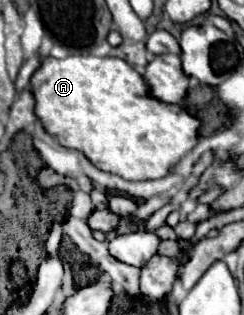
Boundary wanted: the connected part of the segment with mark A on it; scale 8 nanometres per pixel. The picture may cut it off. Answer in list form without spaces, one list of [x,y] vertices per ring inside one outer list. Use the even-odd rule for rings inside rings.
[[[73,54],[67,58],[45,58],[31,78],[35,114],[45,130],[65,148],[81,150],[99,170],[117,174],[125,180],[155,180],[177,168],[181,158],[199,144],[199,118],[191,116],[181,104],[165,104],[149,94],[143,76],[121,58],[99,58],[93,54]]]

